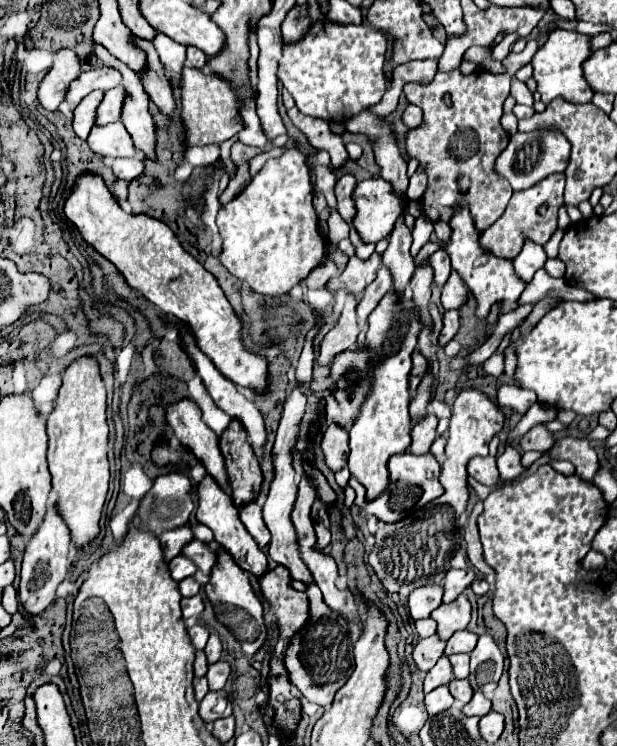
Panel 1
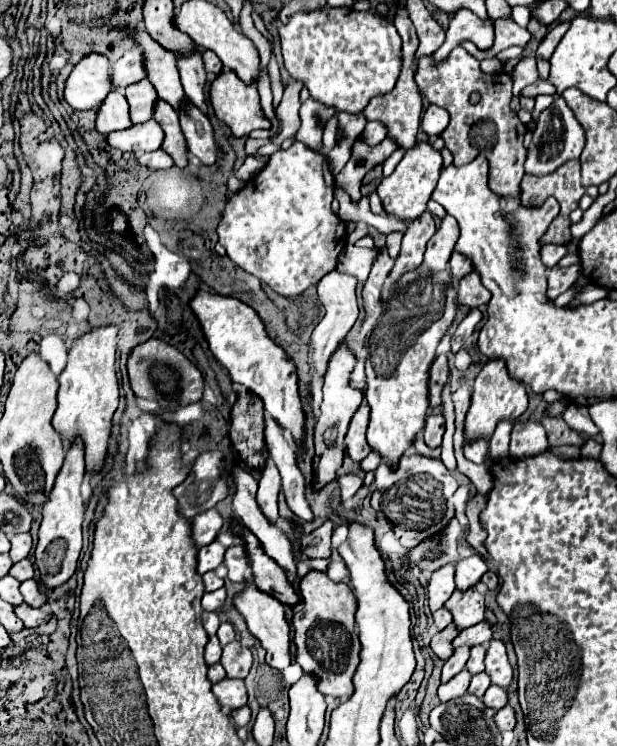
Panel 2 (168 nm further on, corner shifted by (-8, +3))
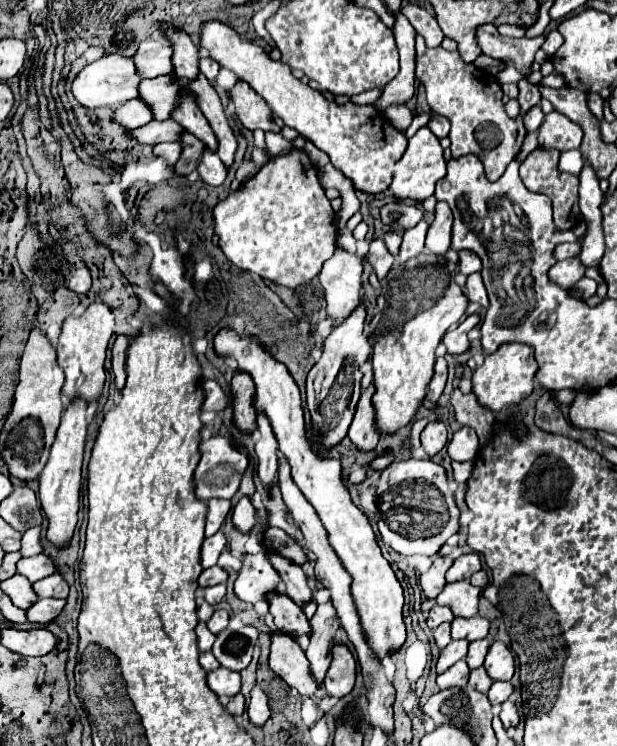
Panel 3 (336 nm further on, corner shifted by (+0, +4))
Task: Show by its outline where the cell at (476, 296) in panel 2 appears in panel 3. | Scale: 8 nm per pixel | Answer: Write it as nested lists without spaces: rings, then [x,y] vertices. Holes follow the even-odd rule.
[[[478,272],[470,274],[468,280],[466,280],[466,286],[464,286],[464,294],[470,302],[478,302],[482,308],[488,306],[488,296],[486,296],[486,288],[482,284],[482,276]]]

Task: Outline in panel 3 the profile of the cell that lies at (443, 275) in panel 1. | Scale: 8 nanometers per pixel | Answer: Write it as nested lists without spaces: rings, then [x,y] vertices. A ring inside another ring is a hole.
[[[458,252],[458,272],[462,272],[464,276],[470,276],[472,272],[480,272],[482,264],[478,260],[478,256],[474,256],[474,252]]]

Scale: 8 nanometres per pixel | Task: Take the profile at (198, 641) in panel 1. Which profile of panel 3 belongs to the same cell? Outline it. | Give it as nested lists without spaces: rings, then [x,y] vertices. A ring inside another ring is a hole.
[[[198,588],[198,592],[196,592],[196,606],[198,606],[198,618],[202,622],[208,622],[210,616],[214,614],[214,608],[210,604],[206,604],[206,600],[202,600],[202,588]]]

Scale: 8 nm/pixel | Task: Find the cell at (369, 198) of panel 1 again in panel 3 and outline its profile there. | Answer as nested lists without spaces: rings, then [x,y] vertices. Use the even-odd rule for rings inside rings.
[[[420,128],[408,140],[408,148],[406,148],[404,156],[396,162],[396,166],[394,166],[394,178],[392,178],[392,184],[388,186],[388,190],[400,202],[406,200],[406,198],[412,198],[412,200],[420,202],[420,200],[426,200],[428,196],[434,194],[434,184],[444,174],[446,174],[446,160],[442,156],[440,140],[428,128]]]

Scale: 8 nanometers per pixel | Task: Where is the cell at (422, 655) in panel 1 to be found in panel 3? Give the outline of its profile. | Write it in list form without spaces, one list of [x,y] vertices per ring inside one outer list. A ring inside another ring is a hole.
[[[444,622],[444,624],[440,624],[436,630],[434,630],[434,642],[436,642],[436,646],[442,650],[442,648],[446,648],[448,644],[450,644],[450,622]]]

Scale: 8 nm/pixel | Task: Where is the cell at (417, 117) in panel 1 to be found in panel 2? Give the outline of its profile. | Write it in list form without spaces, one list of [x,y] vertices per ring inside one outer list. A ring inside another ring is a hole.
[[[430,105],[424,115],[422,115],[422,129],[430,135],[430,137],[438,137],[442,135],[442,131],[448,127],[450,123],[450,115],[446,109],[438,107],[438,105]]]

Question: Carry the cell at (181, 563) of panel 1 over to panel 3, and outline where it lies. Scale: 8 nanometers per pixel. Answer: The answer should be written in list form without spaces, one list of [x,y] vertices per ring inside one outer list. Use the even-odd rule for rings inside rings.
[[[216,532],[214,536],[206,538],[204,544],[202,544],[202,554],[200,554],[200,564],[202,564],[202,568],[214,566],[224,546],[226,546],[226,538],[224,538],[222,532]]]

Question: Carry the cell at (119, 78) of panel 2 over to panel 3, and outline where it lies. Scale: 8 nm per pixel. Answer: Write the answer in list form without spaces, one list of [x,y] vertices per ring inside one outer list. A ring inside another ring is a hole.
[[[146,40],[138,44],[136,54],[132,56],[138,76],[142,78],[156,78],[160,74],[170,74],[170,44],[166,40]]]

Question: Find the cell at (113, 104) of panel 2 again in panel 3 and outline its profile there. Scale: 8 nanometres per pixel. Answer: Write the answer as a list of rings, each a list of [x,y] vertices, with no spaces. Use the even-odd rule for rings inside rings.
[[[128,100],[126,104],[118,106],[112,114],[112,122],[126,128],[126,130],[144,126],[150,120],[152,120],[150,108],[146,108],[146,104],[142,104],[142,100]]]

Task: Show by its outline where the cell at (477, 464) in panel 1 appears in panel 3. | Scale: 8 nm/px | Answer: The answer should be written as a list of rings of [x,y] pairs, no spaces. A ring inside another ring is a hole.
[[[458,428],[448,444],[448,454],[456,462],[474,460],[478,454],[478,436],[472,428]]]

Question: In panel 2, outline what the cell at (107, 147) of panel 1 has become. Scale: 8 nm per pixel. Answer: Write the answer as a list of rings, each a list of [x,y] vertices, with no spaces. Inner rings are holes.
[[[156,121],[132,125],[130,129],[110,133],[108,143],[120,151],[132,151],[132,153],[156,151],[162,145],[162,127]]]

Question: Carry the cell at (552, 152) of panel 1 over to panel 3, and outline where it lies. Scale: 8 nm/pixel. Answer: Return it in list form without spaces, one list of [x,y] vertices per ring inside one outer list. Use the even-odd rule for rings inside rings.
[[[548,112],[538,128],[538,148],[544,150],[574,150],[580,146],[580,140],[582,128],[558,112]]]

